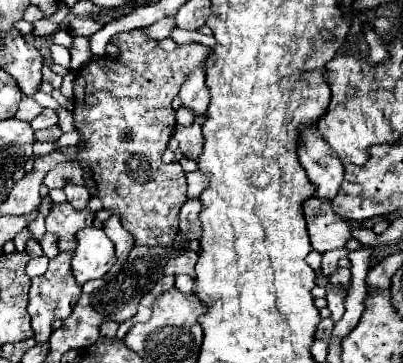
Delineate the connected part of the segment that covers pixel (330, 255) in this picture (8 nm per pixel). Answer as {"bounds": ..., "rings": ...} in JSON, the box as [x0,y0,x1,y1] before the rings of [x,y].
{"bounds":[321,247,349,274],"rings":[[[345,247],[325,252],[322,255],[321,270],[325,274],[333,274],[337,270],[337,260],[348,253],[349,251]]]}

